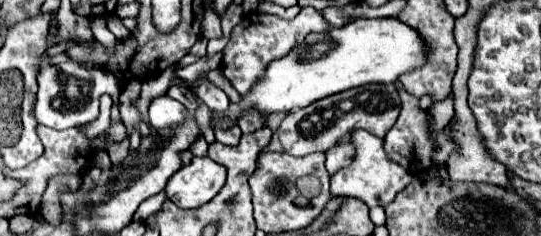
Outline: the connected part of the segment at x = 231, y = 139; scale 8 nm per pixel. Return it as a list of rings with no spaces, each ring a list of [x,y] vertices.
[[[231,127],[229,131],[215,131],[215,139],[225,143],[225,145],[237,145],[241,139],[241,129],[239,127]]]

